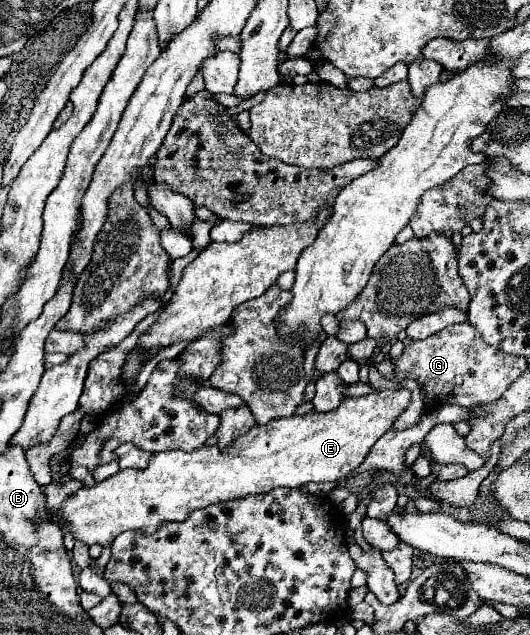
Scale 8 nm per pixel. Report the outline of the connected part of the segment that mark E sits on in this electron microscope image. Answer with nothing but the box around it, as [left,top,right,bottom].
[36,390,410,548]

